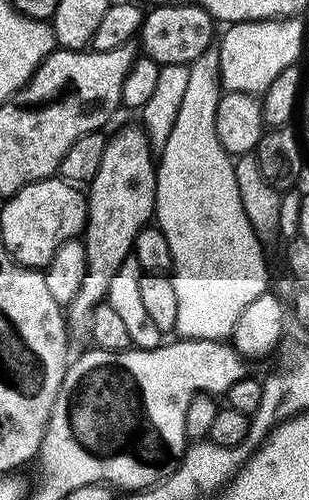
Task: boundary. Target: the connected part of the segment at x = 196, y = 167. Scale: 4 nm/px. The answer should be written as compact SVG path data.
M211 46L188 64L189 80L184 98L155 170L154 220L172 255L171 278L177 293L176 332L186 339L226 340L230 338L243 309L268 290L271 276L263 259L260 237L245 215L236 179L234 160L219 144L215 114L223 94L218 46Z

